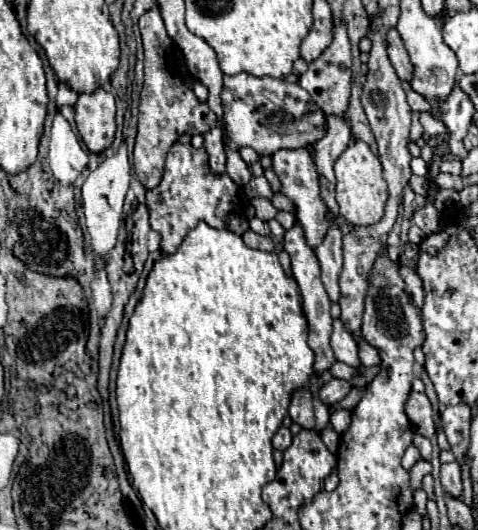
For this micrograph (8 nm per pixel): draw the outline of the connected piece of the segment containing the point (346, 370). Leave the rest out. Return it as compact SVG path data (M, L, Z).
M335 363L331 369L331 375L333 377L337 377L337 379L353 379L353 377L357 377L357 375L361 375L361 367L351 367L351 365L345 365L345 363Z

